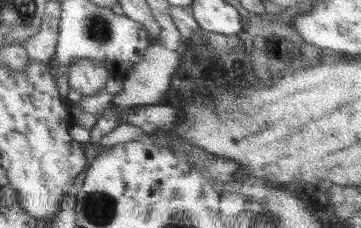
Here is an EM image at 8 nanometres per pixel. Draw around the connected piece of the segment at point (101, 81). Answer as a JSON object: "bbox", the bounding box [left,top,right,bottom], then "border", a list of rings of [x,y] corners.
{"bbox":[67,59,110,96],"border":[[[93,59],[74,60],[67,67],[69,89],[75,89],[82,96],[94,95],[104,89],[110,75],[104,65]]]}

